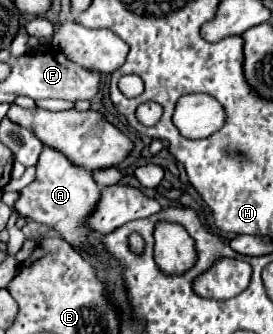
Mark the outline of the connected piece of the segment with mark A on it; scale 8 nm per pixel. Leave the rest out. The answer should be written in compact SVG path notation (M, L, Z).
M44 146L38 160L36 180L18 192L16 210L26 218L56 230L76 250L90 252L94 244L90 242L92 232L88 232L88 218L94 214L100 200L98 184L94 182L92 174L80 170L78 166L72 166L64 154L48 146Z

